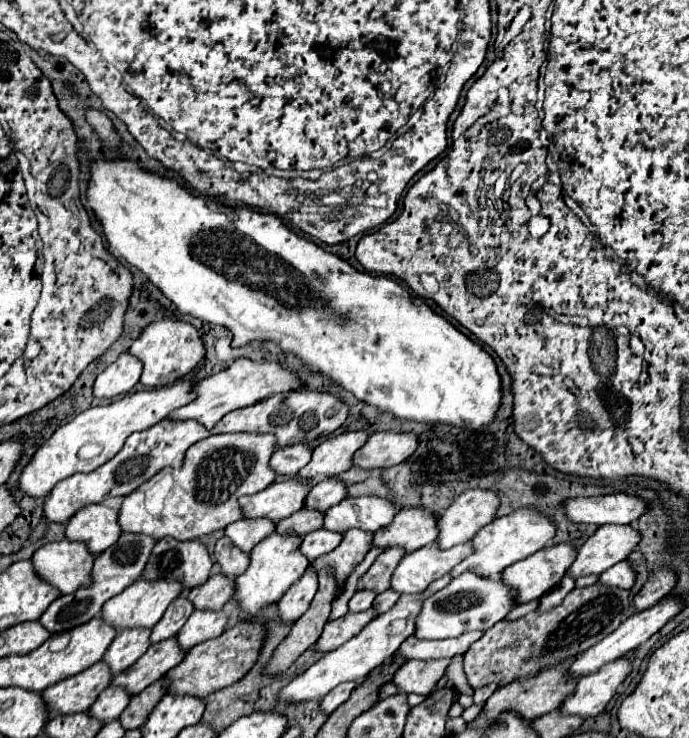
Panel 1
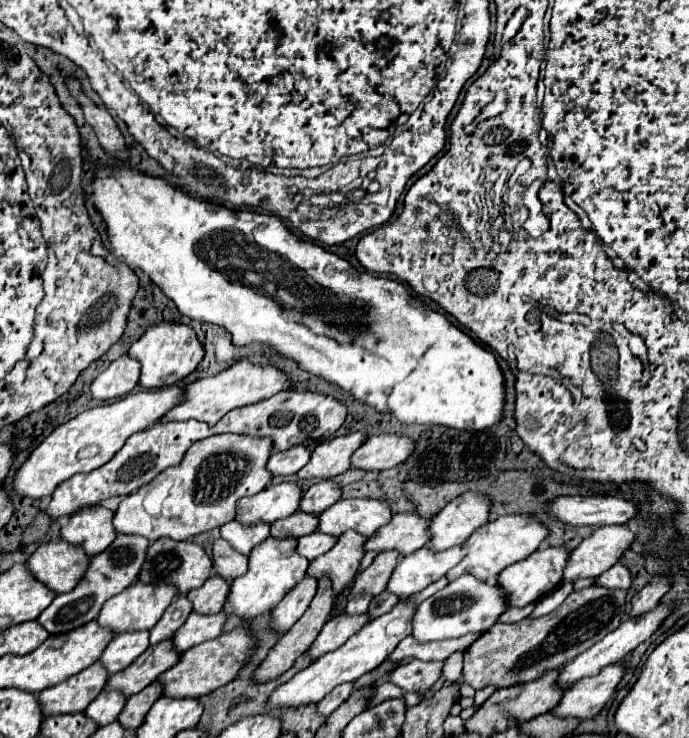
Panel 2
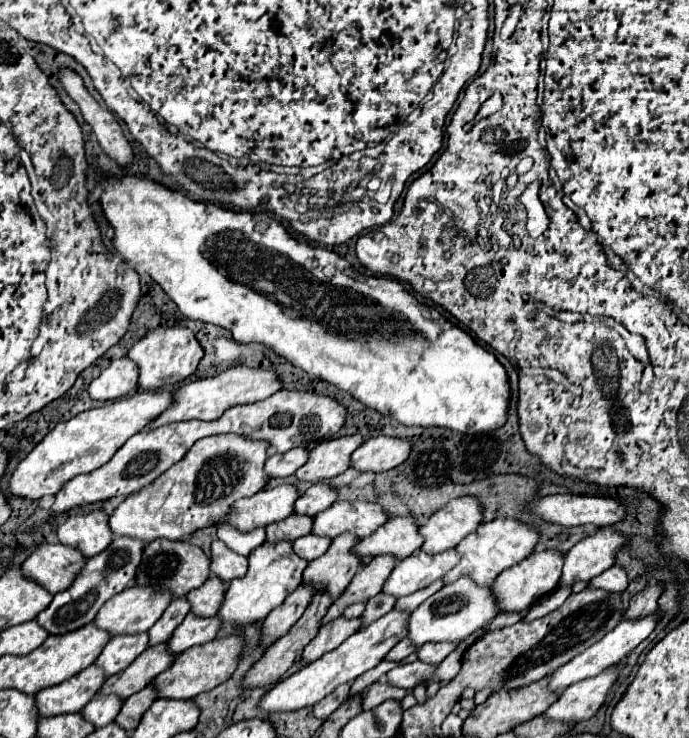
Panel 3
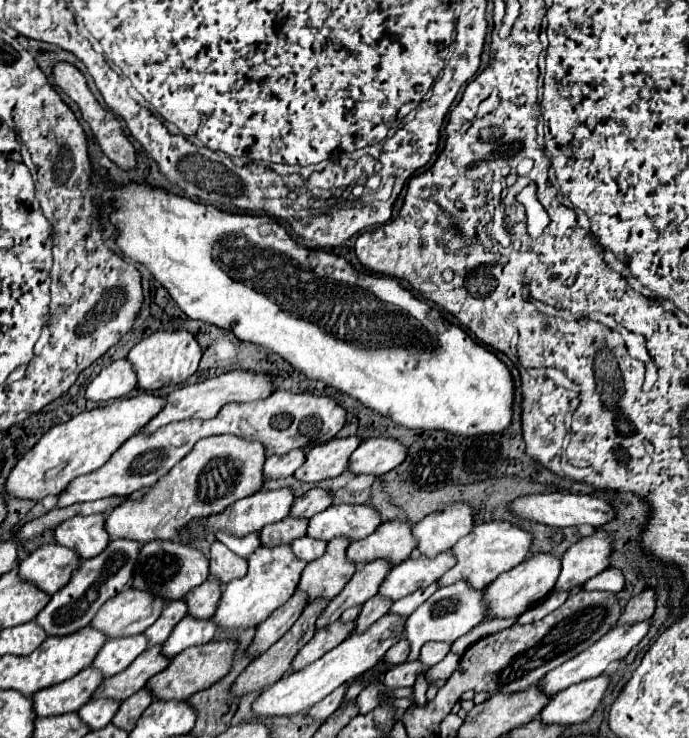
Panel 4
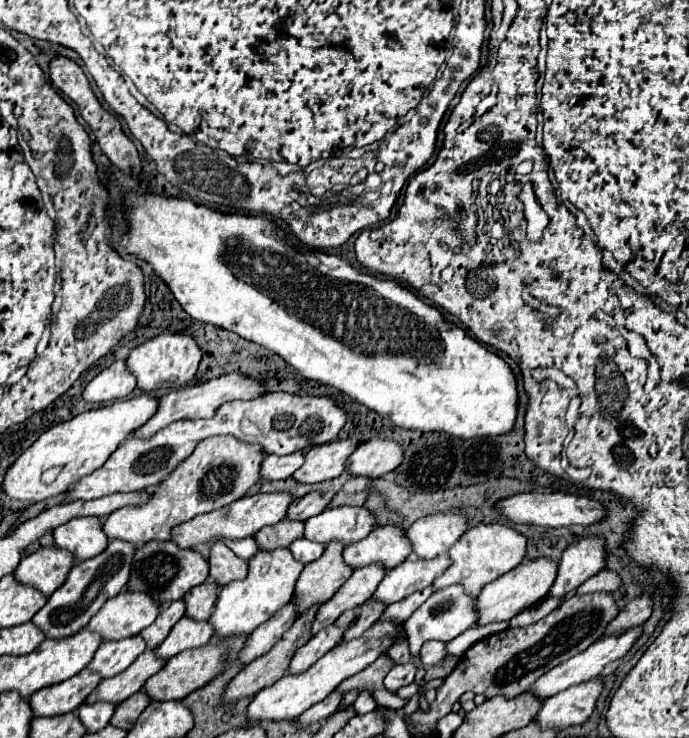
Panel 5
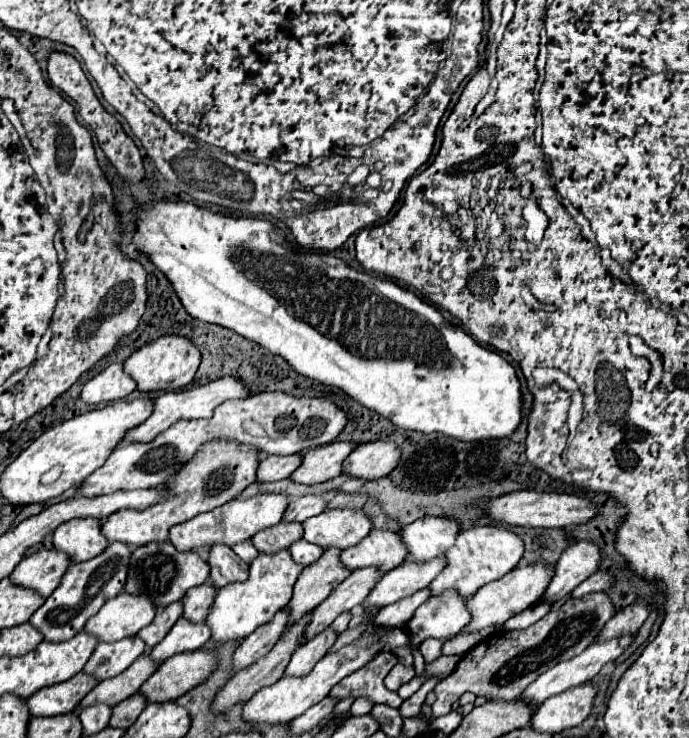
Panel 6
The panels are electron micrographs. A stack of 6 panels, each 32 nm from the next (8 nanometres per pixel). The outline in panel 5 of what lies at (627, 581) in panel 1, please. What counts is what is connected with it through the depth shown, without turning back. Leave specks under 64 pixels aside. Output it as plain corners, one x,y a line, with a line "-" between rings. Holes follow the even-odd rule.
602,570
596,576
588,578
582,586
578,586
578,594
588,594
588,592
616,592
622,584
622,578
614,570

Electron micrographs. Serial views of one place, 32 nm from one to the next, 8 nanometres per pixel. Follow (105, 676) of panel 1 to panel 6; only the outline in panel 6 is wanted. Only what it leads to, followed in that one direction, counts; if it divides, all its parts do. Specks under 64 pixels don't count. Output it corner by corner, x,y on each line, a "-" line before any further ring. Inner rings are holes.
78,672
70,680
54,686
46,686
32,694
26,704
32,716
58,716
76,710
80,700
98,684
98,678

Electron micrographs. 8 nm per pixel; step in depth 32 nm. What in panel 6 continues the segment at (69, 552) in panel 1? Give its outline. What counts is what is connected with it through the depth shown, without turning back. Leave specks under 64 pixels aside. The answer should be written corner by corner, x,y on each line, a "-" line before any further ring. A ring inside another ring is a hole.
38,550
16,566
16,570
10,574
12,582
24,588
36,590
40,596
48,598
60,584
64,572
72,564
70,556
58,550

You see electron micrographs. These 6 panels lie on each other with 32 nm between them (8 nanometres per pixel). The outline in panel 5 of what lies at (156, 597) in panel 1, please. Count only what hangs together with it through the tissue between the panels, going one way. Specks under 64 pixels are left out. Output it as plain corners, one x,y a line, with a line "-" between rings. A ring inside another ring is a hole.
122,590
98,610
88,624
88,630
98,632
104,640
136,636
142,628
148,628
156,620
158,612
160,604
154,602
150,594

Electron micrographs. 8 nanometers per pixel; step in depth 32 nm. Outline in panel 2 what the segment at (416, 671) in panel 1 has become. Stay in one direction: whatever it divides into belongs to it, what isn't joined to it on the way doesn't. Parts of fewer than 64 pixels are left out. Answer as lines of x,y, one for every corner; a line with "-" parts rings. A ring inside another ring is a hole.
412,660
398,664
390,674
390,682
400,686
404,692
428,692
432,684
440,678
444,662
422,662

